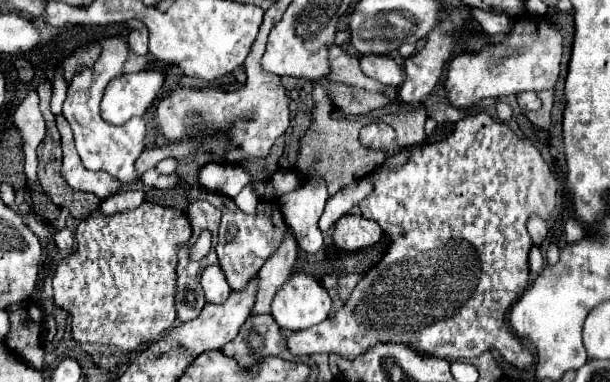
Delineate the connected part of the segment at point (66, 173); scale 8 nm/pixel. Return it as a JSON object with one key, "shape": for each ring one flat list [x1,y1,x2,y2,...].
{"shape":[[57,116,57,128,61,132,61,142,63,142,63,166,61,166,61,174,65,178,65,182,73,188,73,190,81,190,81,192,91,192,99,198,109,198,115,192,121,190,121,182,117,182,117,178,105,174,105,172,91,172,83,166,75,146,73,146,73,132,69,128,69,124,65,122,63,116]]}

